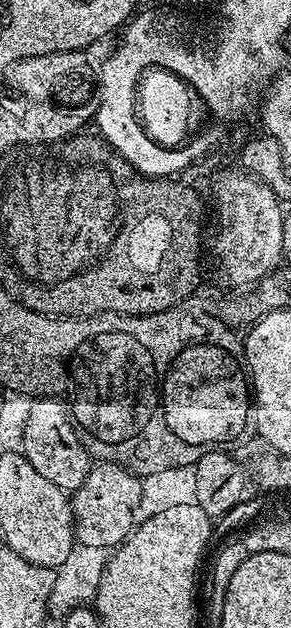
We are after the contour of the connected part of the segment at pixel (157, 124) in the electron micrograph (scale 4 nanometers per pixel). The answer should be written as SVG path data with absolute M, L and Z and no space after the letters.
M139 66L137 78L133 78L131 98L129 102L135 102L131 106L133 118L135 118L135 132L143 132L143 136L153 144L153 148L179 152L179 148L173 148L173 144L185 140L181 138L185 132L187 122L187 104L191 100L207 100L203 96L201 88L195 86L189 78L183 74L177 74L171 66Z

